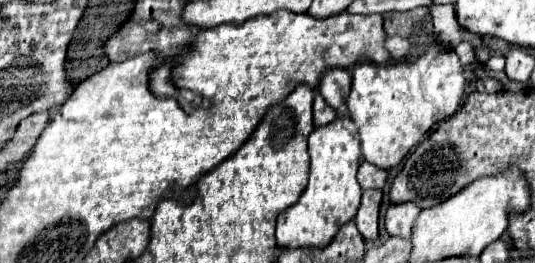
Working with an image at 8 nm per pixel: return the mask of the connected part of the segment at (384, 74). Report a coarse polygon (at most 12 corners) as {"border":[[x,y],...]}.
{"border":[[456,52],[358,64],[348,96],[366,162],[390,170],[450,118]]}

